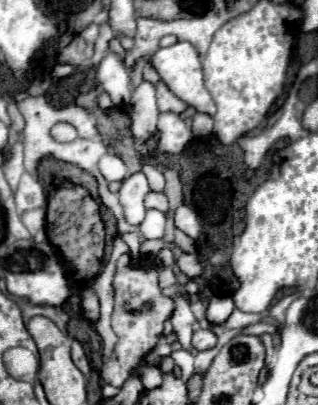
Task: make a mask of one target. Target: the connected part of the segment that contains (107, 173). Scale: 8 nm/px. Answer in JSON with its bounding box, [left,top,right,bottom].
[98,153,126,181]

